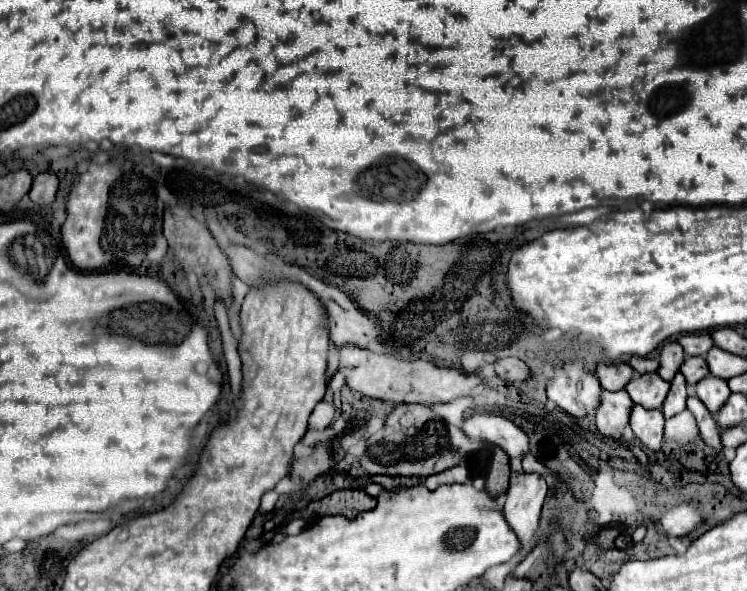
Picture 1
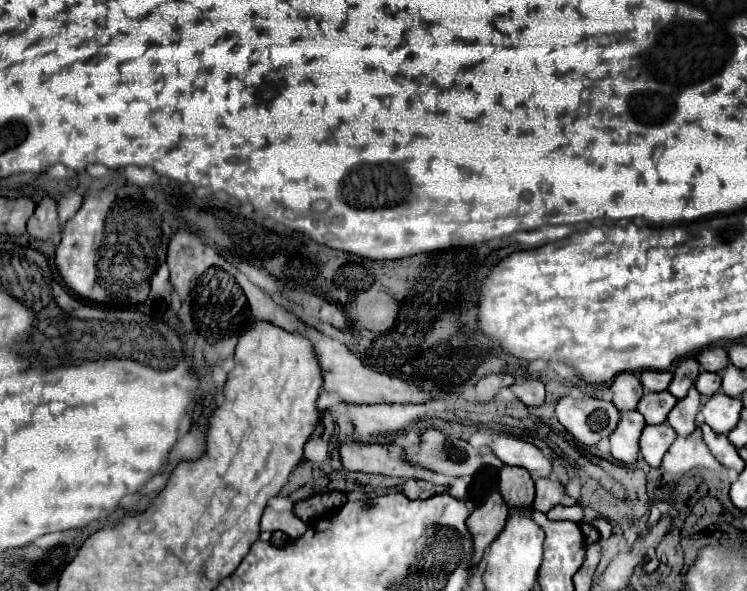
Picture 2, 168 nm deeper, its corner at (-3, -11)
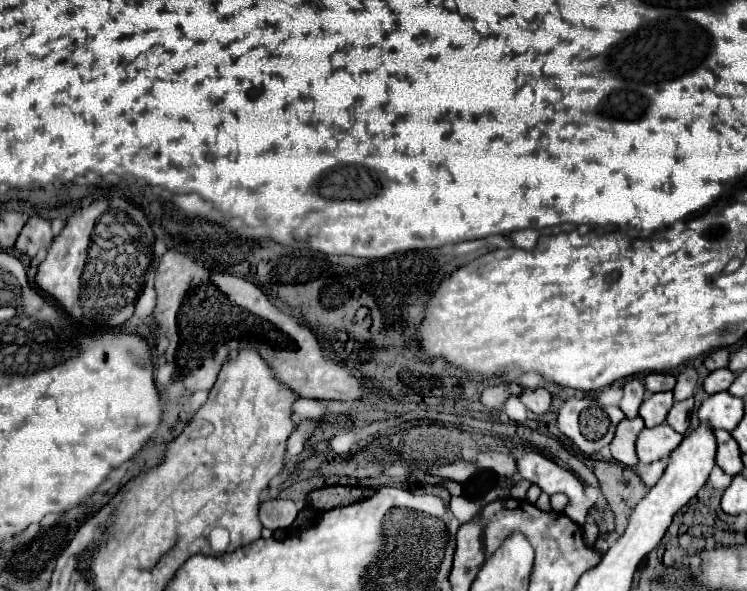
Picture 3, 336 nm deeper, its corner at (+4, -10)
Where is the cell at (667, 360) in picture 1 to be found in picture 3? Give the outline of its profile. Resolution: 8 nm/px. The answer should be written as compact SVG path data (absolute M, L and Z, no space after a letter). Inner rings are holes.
M686 367L686 369L678 375L676 387L672 389L672 393L674 393L674 401L684 401L684 399L688 399L688 397L694 393L696 383L698 383L696 369L694 369L694 367Z

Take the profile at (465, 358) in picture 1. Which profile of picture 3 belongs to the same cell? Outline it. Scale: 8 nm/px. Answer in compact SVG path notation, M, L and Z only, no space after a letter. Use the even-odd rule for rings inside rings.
M492 385L492 387L486 387L480 395L480 401L482 405L486 405L488 409L494 409L494 407L500 407L506 397L508 397L508 387L506 385Z

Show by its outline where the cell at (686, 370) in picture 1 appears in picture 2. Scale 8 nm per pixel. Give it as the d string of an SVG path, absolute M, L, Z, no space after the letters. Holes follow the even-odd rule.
M701 372L695 382L695 388L705 396L713 396L721 388L721 376L713 372Z

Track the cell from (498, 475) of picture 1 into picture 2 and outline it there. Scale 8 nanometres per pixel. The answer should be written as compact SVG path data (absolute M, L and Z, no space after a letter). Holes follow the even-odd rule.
M493 492L467 518L467 528L473 536L471 566L477 566L481 562L485 548L489 548L489 544L495 540L495 536L499 536L499 532L505 528L507 516L509 516L509 506L503 502L499 492Z

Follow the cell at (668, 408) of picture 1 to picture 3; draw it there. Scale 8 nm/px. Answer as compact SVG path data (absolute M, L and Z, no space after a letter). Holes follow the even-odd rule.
M688 399L684 403L674 403L666 417L666 423L672 425L674 431L678 431L678 433L686 433L690 411L692 411L692 399Z

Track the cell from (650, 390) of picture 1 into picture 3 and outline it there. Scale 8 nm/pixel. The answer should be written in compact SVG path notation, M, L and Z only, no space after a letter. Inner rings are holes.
M662 391L662 393L650 393L642 405L640 405L640 417L644 419L646 427L656 427L666 421L666 415L670 407L674 405L672 391Z

